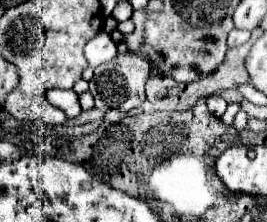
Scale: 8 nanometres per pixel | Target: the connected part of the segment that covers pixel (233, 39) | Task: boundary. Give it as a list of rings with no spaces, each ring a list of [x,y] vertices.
[[[234,28],[234,30],[228,32],[228,46],[230,46],[230,48],[236,48],[236,46],[240,46],[240,44],[246,44],[248,40],[250,40],[250,32],[248,32],[248,30],[238,30],[238,28]]]

